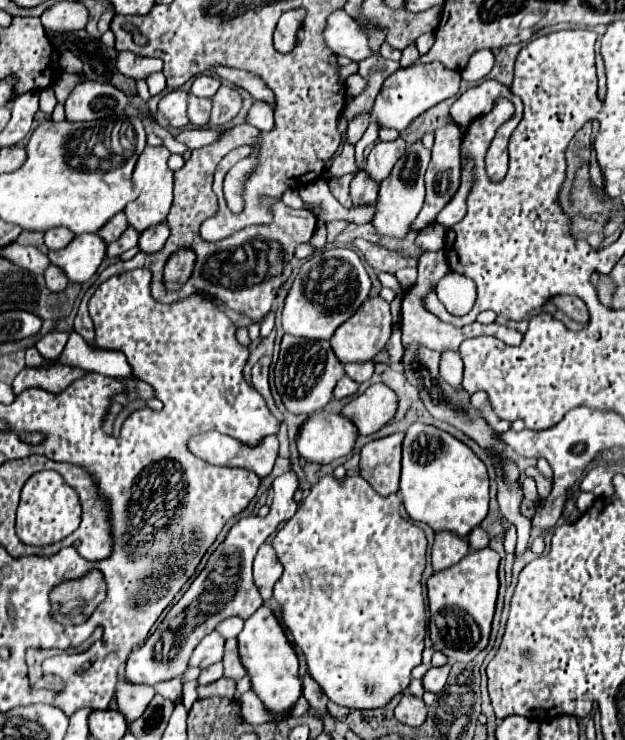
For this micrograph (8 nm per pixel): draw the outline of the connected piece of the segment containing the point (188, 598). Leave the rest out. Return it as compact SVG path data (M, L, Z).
M286 472L278 476L274 480L274 502L270 506L268 516L246 516L246 518L240 518L230 528L224 542L214 550L204 570L196 576L196 580L182 594L182 598L170 608L170 612L160 622L156 632L146 640L146 644L132 650L126 662L126 678L130 682L152 686L156 682L182 676L188 666L190 652L196 648L198 640L210 634L220 620L228 616L240 616L246 620L248 616L252 616L252 612L256 612L262 606L262 596L258 594L252 582L252 562L260 544L272 532L276 532L278 524L294 516L298 508L298 504L294 502L296 488L298 488L298 478L294 472Z

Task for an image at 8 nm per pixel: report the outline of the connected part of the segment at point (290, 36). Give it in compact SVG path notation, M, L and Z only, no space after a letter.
M288 10L280 16L274 32L274 46L278 48L278 52L290 52L290 48L294 48L294 40L298 28L302 26L302 20L304 20L302 10Z

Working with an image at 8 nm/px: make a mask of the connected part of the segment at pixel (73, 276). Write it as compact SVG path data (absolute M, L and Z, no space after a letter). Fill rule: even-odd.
M98 234L76 236L66 248L58 252L48 252L48 258L54 266L58 266L70 282L86 282L90 280L100 262L106 256L106 242Z

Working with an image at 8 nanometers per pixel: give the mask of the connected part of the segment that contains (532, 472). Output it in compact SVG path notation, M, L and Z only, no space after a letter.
M526 468L526 476L532 476L536 480L536 486L538 486L538 494L540 498L546 498L552 490L552 482L548 478L544 478L536 468Z

